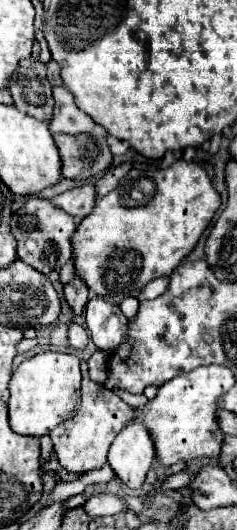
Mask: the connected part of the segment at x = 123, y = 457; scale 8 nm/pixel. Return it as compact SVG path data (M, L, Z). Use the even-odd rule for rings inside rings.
M127 424L109 448L109 466L131 490L141 490L155 462L155 446L143 424Z

